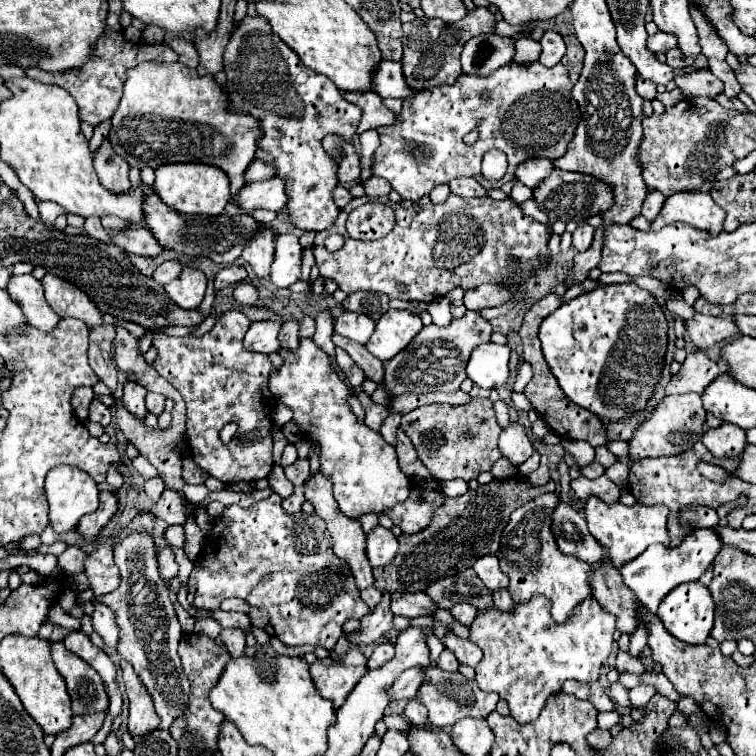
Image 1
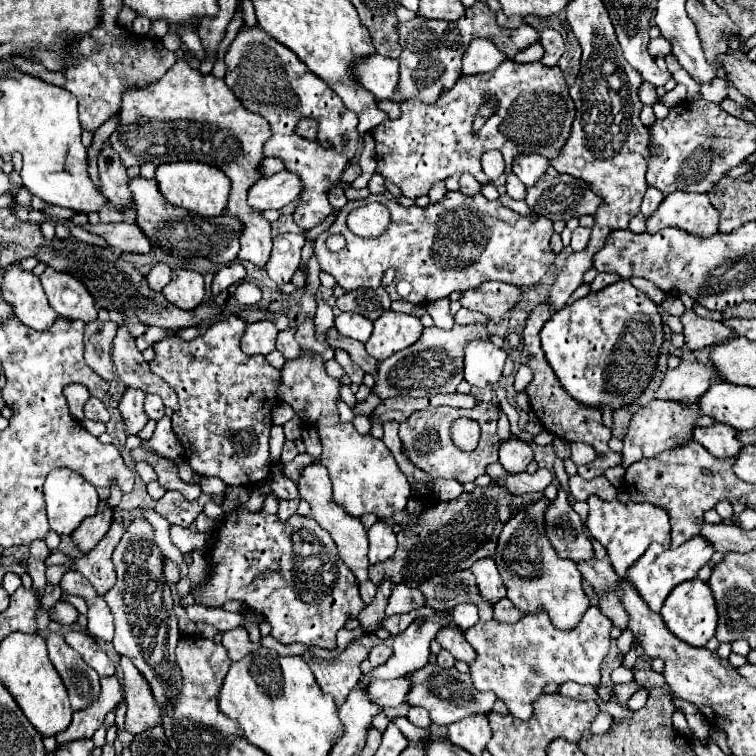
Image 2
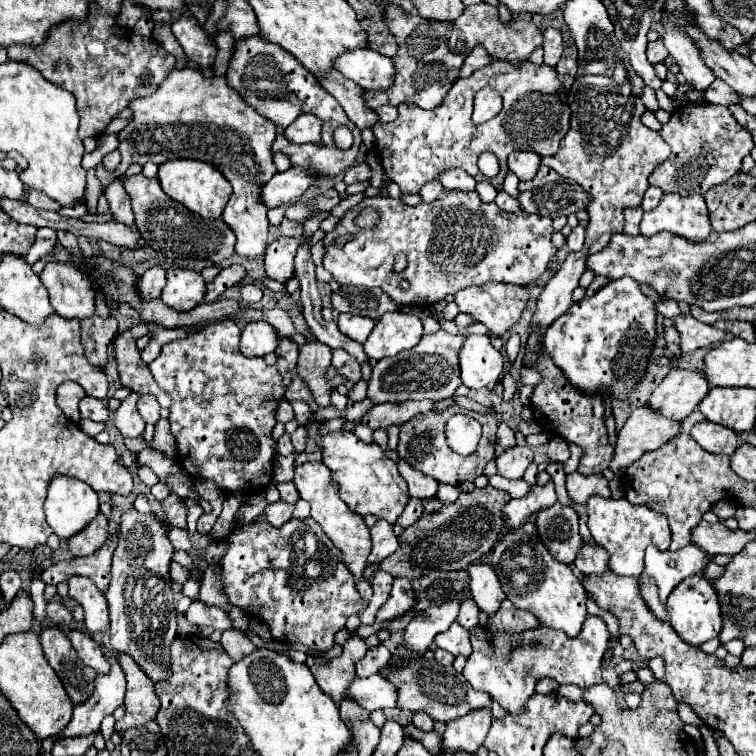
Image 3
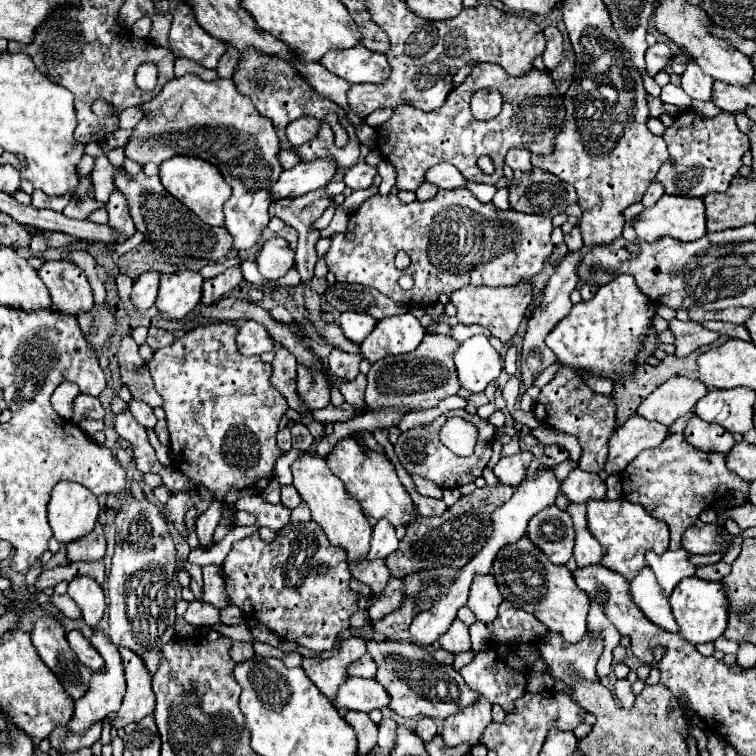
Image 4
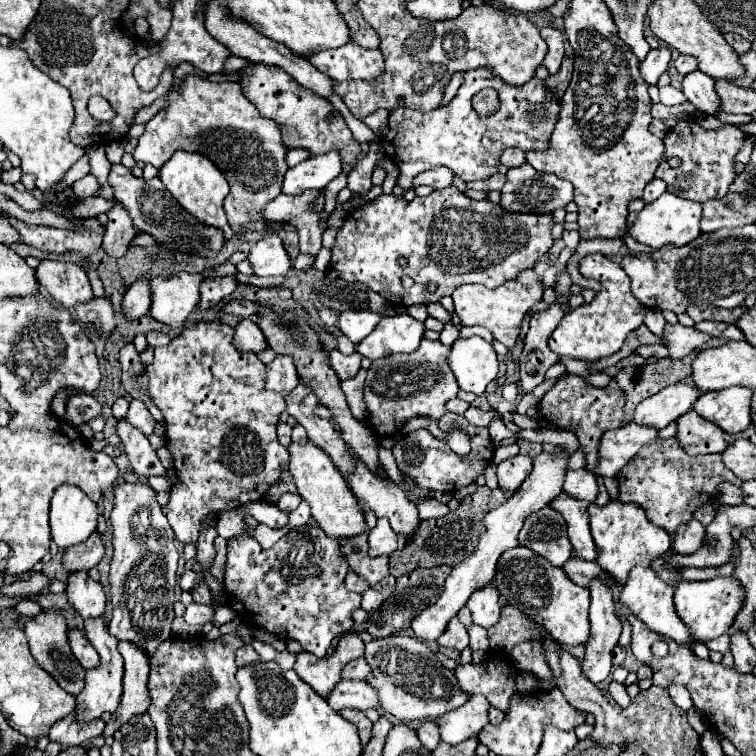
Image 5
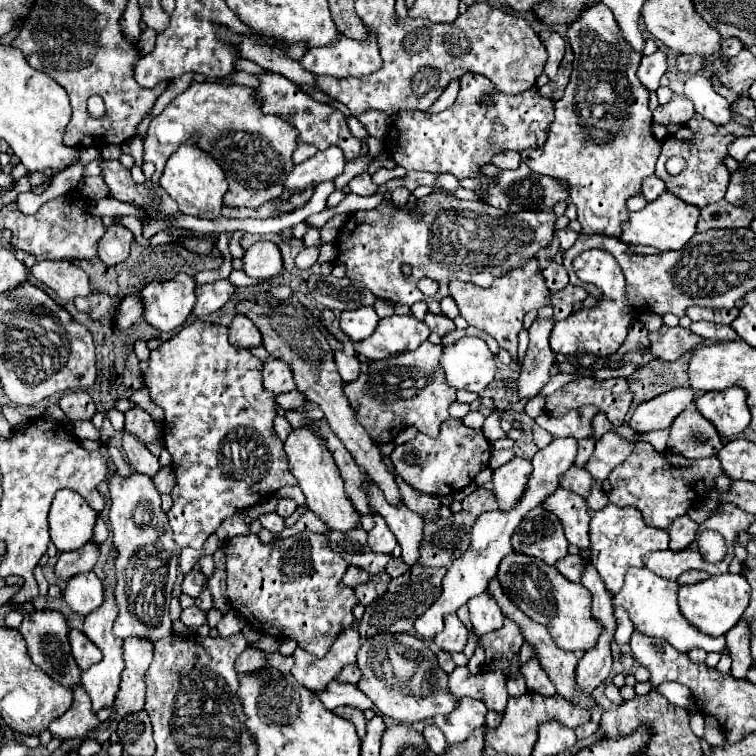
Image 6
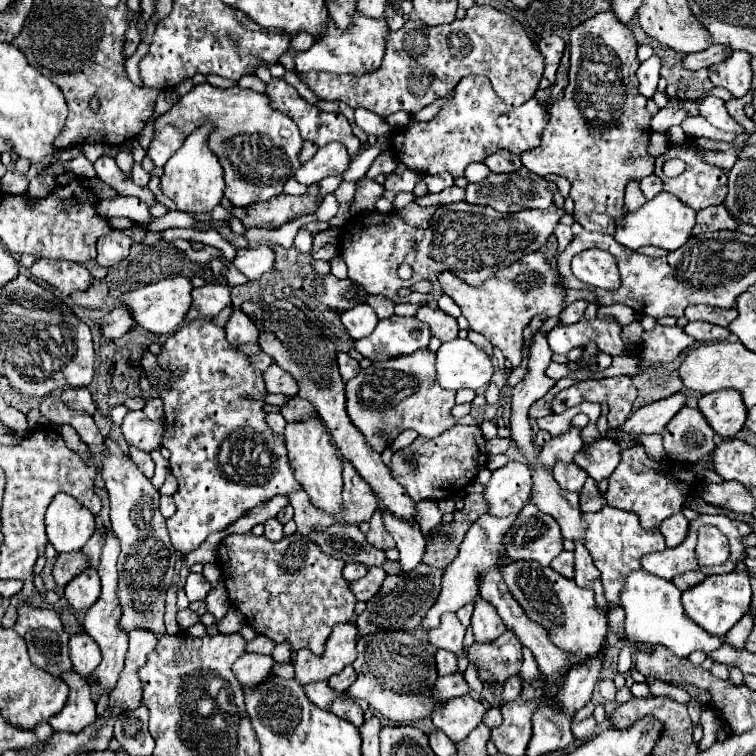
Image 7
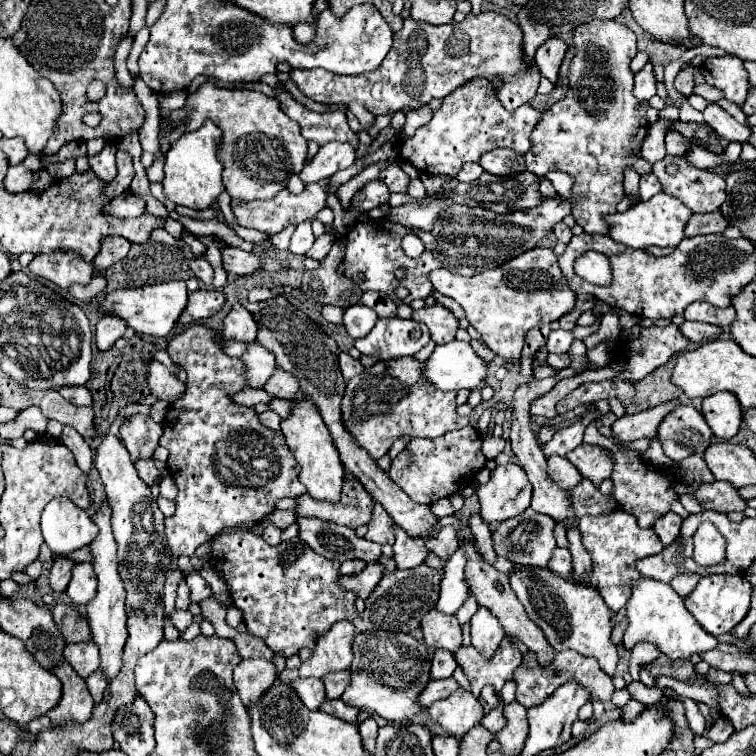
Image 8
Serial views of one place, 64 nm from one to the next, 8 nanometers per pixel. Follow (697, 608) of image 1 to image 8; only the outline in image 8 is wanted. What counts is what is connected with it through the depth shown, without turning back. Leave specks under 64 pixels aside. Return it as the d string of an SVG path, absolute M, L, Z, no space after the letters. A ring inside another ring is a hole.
M710 574L704 576L692 594L686 596L686 608L692 612L692 616L700 622L700 626L710 632L712 636L720 636L730 632L750 610L750 592L752 586L746 576L728 576L728 574Z

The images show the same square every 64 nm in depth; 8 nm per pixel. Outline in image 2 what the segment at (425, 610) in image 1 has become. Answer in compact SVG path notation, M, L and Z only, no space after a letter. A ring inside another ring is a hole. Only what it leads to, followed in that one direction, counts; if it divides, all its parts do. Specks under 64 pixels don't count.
M396 584L392 588L392 596L386 606L386 616L406 614L406 612L412 612L420 606L424 606L424 598L416 588L408 588L406 584Z

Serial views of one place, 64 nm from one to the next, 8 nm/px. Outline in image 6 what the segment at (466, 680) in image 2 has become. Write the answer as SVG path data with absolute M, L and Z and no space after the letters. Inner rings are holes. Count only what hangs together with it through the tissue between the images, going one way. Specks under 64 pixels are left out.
M382 632L380 636L364 640L356 664L362 670L362 678L356 682L360 692L364 692L374 702L380 714L390 716L396 722L412 724L438 714L450 714L458 702L448 692L448 674L438 668L436 654L414 634Z

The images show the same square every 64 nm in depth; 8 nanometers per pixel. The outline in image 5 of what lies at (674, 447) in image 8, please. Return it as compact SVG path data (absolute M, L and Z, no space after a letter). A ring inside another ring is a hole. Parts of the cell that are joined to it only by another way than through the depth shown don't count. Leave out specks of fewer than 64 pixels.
M694 410L686 412L676 420L676 440L680 440L680 446L690 454L714 454L724 452L728 448L726 434L712 422L698 416Z

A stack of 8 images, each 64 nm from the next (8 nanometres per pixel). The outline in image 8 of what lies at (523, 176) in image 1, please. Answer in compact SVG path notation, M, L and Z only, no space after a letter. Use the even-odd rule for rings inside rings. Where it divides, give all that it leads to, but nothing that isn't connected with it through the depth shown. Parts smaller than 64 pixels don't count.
M496 148L492 152L486 152L480 156L478 164L484 168L484 172L494 176L512 176L516 172L524 172L524 158L510 148Z

